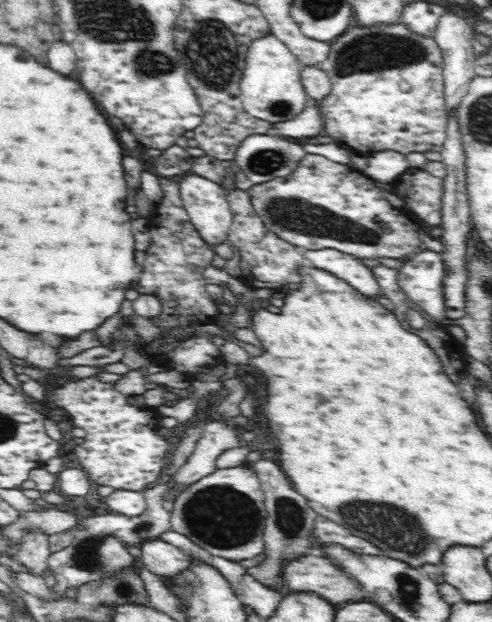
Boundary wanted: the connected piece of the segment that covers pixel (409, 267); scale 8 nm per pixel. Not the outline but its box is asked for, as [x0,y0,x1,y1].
[397,250,448,325]

